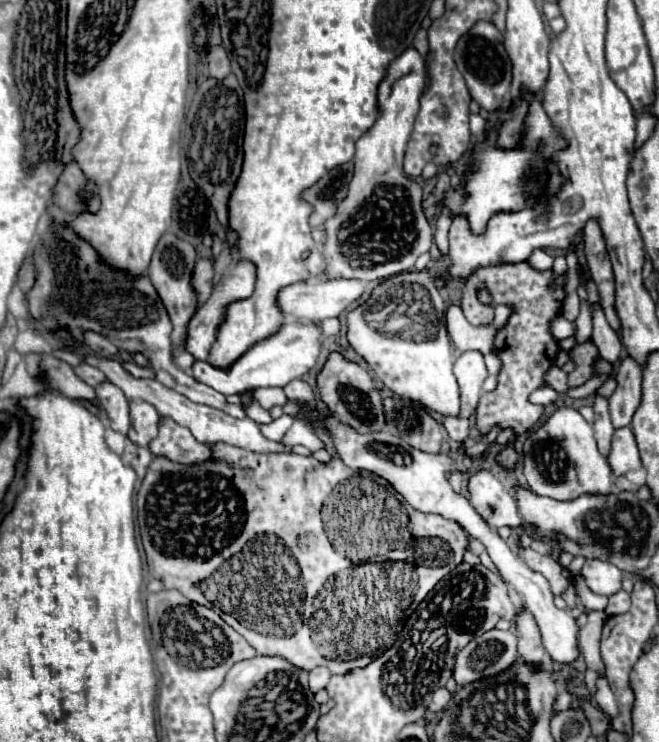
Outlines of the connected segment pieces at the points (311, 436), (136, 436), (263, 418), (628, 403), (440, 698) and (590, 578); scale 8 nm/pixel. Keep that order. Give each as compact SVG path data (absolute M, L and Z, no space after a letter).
M297 419L297 421L293 423L293 427L287 431L287 435L283 437L283 443L291 445L291 447L295 447L295 445L305 445L305 447L311 449L311 451L319 451L319 449L325 447L325 443L323 443L301 419Z
M131 401L129 415L131 415L129 439L139 447L149 445L149 441L157 437L159 427L159 413L155 411L155 407L147 401Z
M253 401L251 405L247 405L245 409L247 409L247 411L245 411L247 417L253 419L255 423L271 423L271 421L273 421L271 415L269 415L269 411L265 411L265 409L263 409L259 403L255 403L255 401Z
M625 357L615 371L617 389L609 397L609 413L615 429L627 427L631 423L641 403L641 379L641 367L631 357Z
M441 687L441 689L437 689L437 691L433 693L433 701L431 701L431 705L429 705L429 711L441 713L441 711L447 707L449 701L451 701L451 693L449 693L445 687Z
M585 561L581 577L585 579L587 587L597 593L597 595L613 595L617 591L621 591L621 579L623 579L623 571L617 569L615 565L607 563L607 561Z

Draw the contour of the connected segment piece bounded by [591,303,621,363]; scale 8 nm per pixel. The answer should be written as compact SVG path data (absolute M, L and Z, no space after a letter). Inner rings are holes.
M599 303L591 305L591 315L593 315L593 341L599 347L599 355L609 363L617 363L621 355L621 341L617 333L609 327Z

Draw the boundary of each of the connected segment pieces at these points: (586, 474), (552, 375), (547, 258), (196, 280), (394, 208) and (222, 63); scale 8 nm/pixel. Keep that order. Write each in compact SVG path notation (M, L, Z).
M573 407L557 409L543 425L527 431L523 443L523 473L529 479L529 489L537 495L559 501L577 499L581 493L611 493L613 473L607 459L597 451L593 427Z
M553 365L553 367L547 369L547 373L545 373L545 377L543 377L543 383L545 383L547 387L555 389L557 393L563 393L563 391L569 389L569 387L567 387L567 373L563 373L557 365Z
M535 249L531 253L531 257L527 259L527 263L533 267L533 269L539 269L539 271L549 271L553 267L553 257L543 251L543 249Z
M197 259L195 271L191 277L191 285L199 297L199 301L207 301L211 295L211 279L213 279L213 265L209 259Z
M405 49L391 65L387 67L387 75L379 83L377 105L379 117L375 125L363 133L357 141L355 151L355 175L349 185L347 197L341 201L337 213L325 221L327 229L327 243L323 247L323 257L327 259L327 269L345 277L345 279L361 279L361 281L381 281L387 277L395 277L399 273L407 273L413 269L417 257L431 249L433 231L423 213L423 189L419 183L405 175L403 171L403 155L413 131L413 121L419 111L419 97L425 87L425 57L415 49Z
M215 45L209 49L207 63L209 63L209 75L215 79L225 79L231 73L229 57L227 57L223 45Z

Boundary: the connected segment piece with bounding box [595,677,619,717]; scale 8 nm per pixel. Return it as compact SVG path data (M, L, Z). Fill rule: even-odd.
M603 677L597 679L597 695L595 695L595 699L597 699L599 707L603 709L603 713L607 713L609 717L617 717L617 715L619 715L615 695L611 693L607 679L603 679Z

